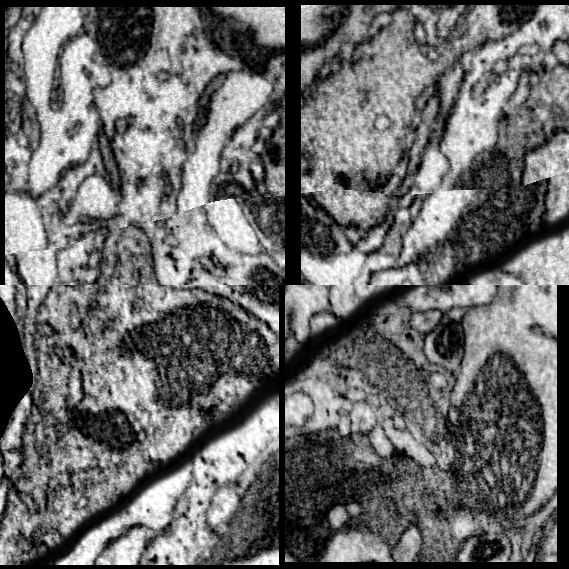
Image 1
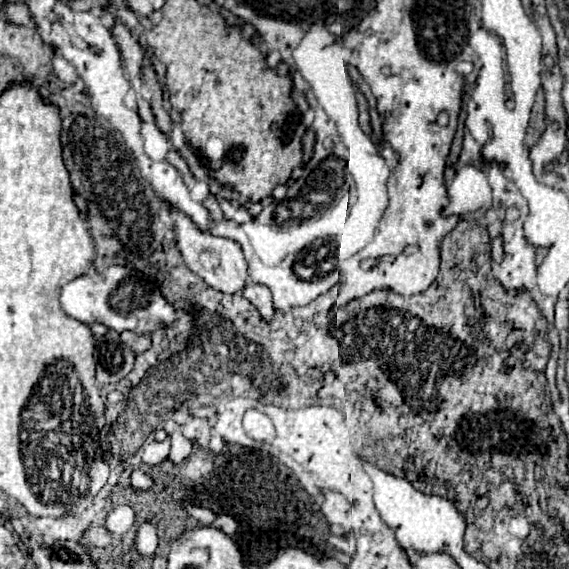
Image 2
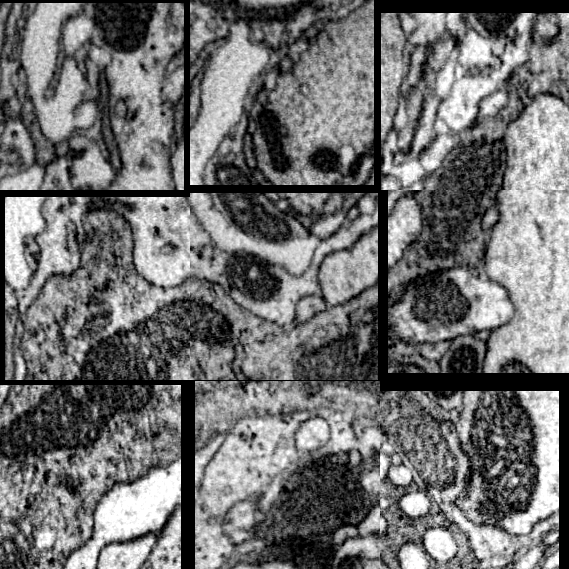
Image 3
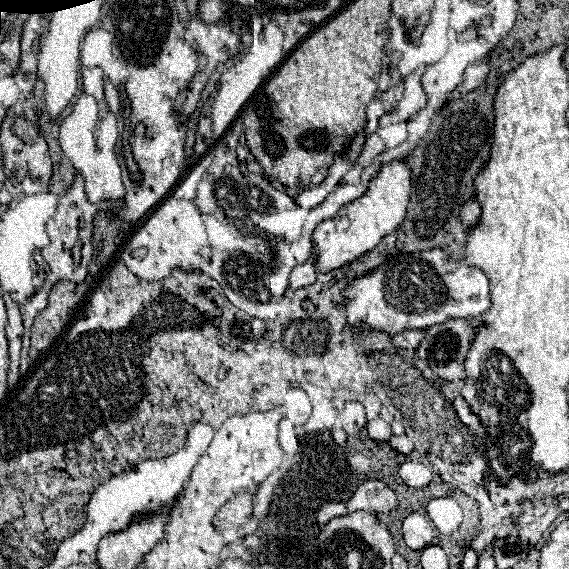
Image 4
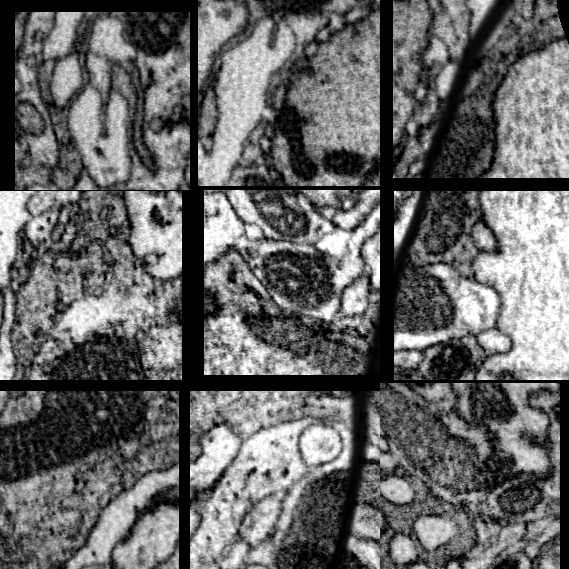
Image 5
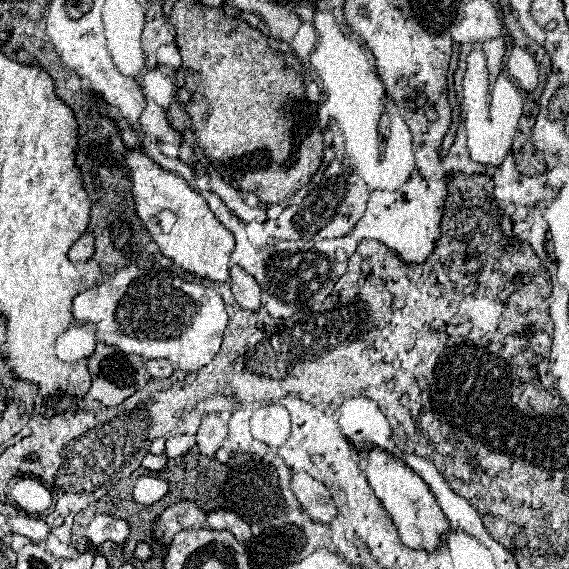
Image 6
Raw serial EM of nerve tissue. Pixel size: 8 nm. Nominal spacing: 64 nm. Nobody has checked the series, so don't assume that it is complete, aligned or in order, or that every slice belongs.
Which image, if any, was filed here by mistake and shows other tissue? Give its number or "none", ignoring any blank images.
none

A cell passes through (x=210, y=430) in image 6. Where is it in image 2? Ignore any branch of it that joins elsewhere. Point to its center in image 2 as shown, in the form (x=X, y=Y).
(x=197, y=430)

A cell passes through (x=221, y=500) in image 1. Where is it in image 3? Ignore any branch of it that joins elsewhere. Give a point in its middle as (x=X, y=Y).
(x=243, y=516)

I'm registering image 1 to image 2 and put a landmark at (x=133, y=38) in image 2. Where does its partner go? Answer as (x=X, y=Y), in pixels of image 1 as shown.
(x=444, y=67)

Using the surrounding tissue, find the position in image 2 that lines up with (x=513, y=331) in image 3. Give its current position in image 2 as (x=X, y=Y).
(x=62, y=326)

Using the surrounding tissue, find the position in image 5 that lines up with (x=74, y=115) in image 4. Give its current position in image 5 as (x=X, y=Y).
(x=82, y=105)

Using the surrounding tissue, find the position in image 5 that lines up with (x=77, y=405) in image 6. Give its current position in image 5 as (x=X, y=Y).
(x=469, y=404)

